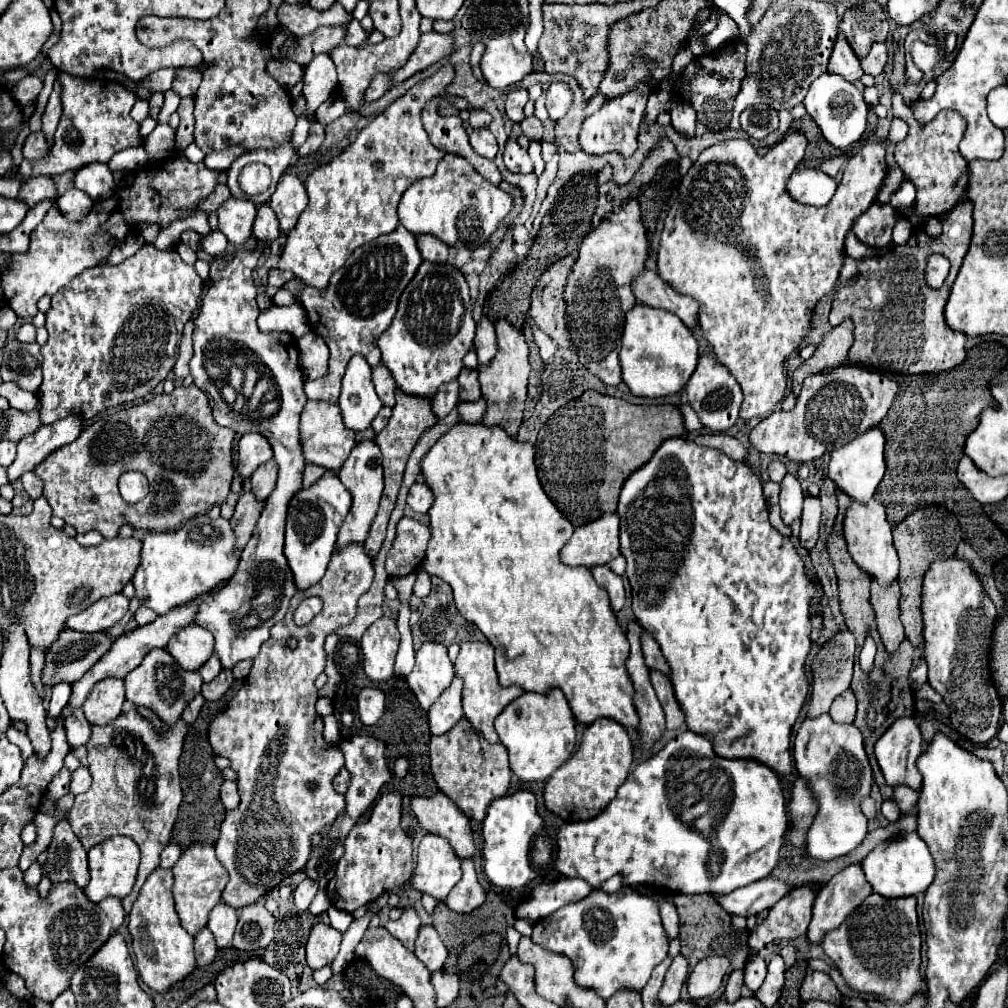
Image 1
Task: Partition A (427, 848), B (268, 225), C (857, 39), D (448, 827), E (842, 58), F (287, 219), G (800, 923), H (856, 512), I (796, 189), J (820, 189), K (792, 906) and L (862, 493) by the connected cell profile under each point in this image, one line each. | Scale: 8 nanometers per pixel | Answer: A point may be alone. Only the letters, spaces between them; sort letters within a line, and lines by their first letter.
A
B
C
D
E
F
G K
H
I J
L

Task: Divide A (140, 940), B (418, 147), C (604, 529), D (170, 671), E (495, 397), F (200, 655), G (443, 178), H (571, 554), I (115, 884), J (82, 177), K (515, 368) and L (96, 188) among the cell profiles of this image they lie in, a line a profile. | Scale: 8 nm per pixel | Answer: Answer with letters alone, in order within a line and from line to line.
A
B
C H
D
E K
F
G
I
J L

